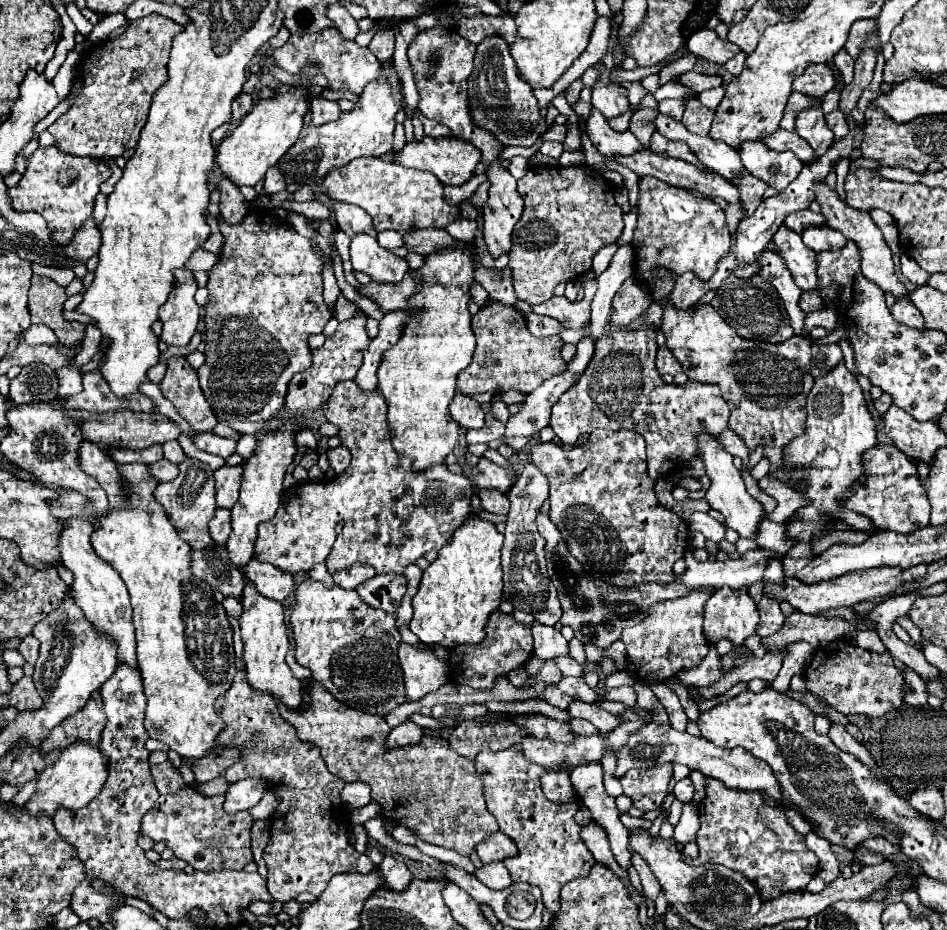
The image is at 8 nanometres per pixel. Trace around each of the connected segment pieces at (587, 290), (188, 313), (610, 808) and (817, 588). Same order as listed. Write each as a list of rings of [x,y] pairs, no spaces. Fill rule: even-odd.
[[[596,279],[586,280],[584,285],[584,300],[582,302],[570,302],[568,298],[550,298],[548,302],[542,302],[538,306],[532,308],[532,312],[536,314],[544,314],[544,316],[552,316],[558,322],[562,322],[564,328],[572,328],[572,330],[580,330],[590,322],[591,302],[595,296],[598,285]]]
[[[176,270],[176,290],[168,296],[168,302],[158,310],[162,320],[162,340],[168,346],[186,346],[196,332],[200,308],[194,300],[198,290],[196,280],[186,270]]]
[[[586,762],[584,766],[576,766],[576,770],[572,770],[572,786],[576,786],[576,794],[580,794],[582,804],[590,810],[592,820],[604,828],[616,862],[624,870],[628,870],[628,830],[620,822],[614,798],[608,796],[608,792],[604,790],[600,762]]]
[[[920,564],[920,566],[912,566],[912,568],[906,568],[906,570],[900,570],[900,568],[872,568],[872,570],[860,570],[860,572],[852,572],[852,574],[844,574],[840,578],[834,578],[834,580],[828,580],[828,582],[820,582],[820,584],[812,584],[812,586],[804,586],[802,582],[794,580],[794,578],[788,578],[786,574],[782,576],[782,580],[762,580],[762,592],[768,594],[770,598],[778,598],[778,602],[788,602],[790,606],[794,606],[796,610],[804,612],[804,614],[818,614],[818,612],[824,612],[824,610],[832,610],[832,608],[840,608],[840,606],[846,606],[846,608],[854,608],[858,602],[864,602],[864,600],[872,600],[876,596],[882,596],[898,586],[902,586],[904,582],[910,582],[910,580],[916,580],[916,578],[922,578],[926,574],[926,564]]]

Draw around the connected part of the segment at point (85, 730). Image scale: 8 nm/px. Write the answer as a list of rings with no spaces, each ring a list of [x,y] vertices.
[[[94,692],[88,704],[80,712],[76,712],[74,716],[70,716],[66,722],[62,722],[52,730],[50,734],[52,738],[48,738],[48,742],[42,744],[42,750],[44,752],[64,750],[76,740],[88,740],[92,746],[98,748],[104,724],[106,724],[106,716],[102,710],[100,692]]]

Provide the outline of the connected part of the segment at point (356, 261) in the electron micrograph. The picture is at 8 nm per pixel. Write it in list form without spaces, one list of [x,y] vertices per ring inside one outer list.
[[[358,234],[350,244],[352,266],[358,272],[368,274],[374,282],[380,284],[398,284],[408,272],[404,258],[394,256],[390,250],[382,248],[374,236]]]

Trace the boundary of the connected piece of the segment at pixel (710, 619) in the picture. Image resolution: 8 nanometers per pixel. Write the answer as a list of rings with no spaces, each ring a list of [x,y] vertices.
[[[718,588],[704,606],[704,636],[714,644],[722,638],[742,646],[742,642],[756,632],[758,610],[748,590]]]

